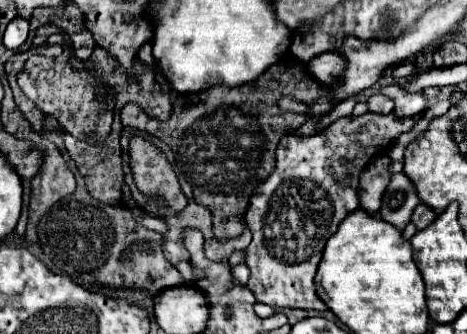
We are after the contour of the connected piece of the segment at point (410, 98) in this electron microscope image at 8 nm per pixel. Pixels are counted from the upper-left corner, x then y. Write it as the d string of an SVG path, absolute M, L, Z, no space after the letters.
M393 84L393 86L385 86L383 94L391 96L395 100L397 114L405 114L405 118L409 118L409 114L425 112L425 96L421 92L409 94L409 92L403 92L399 88L399 84Z

